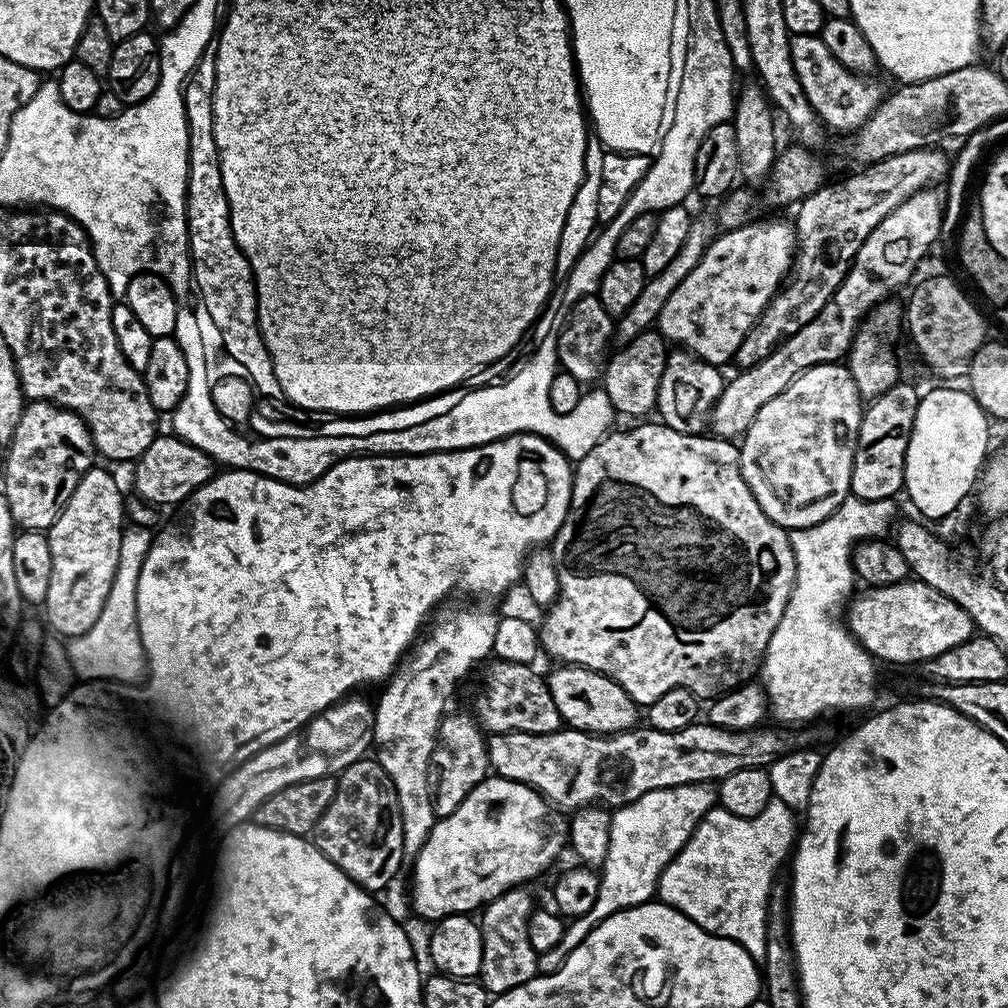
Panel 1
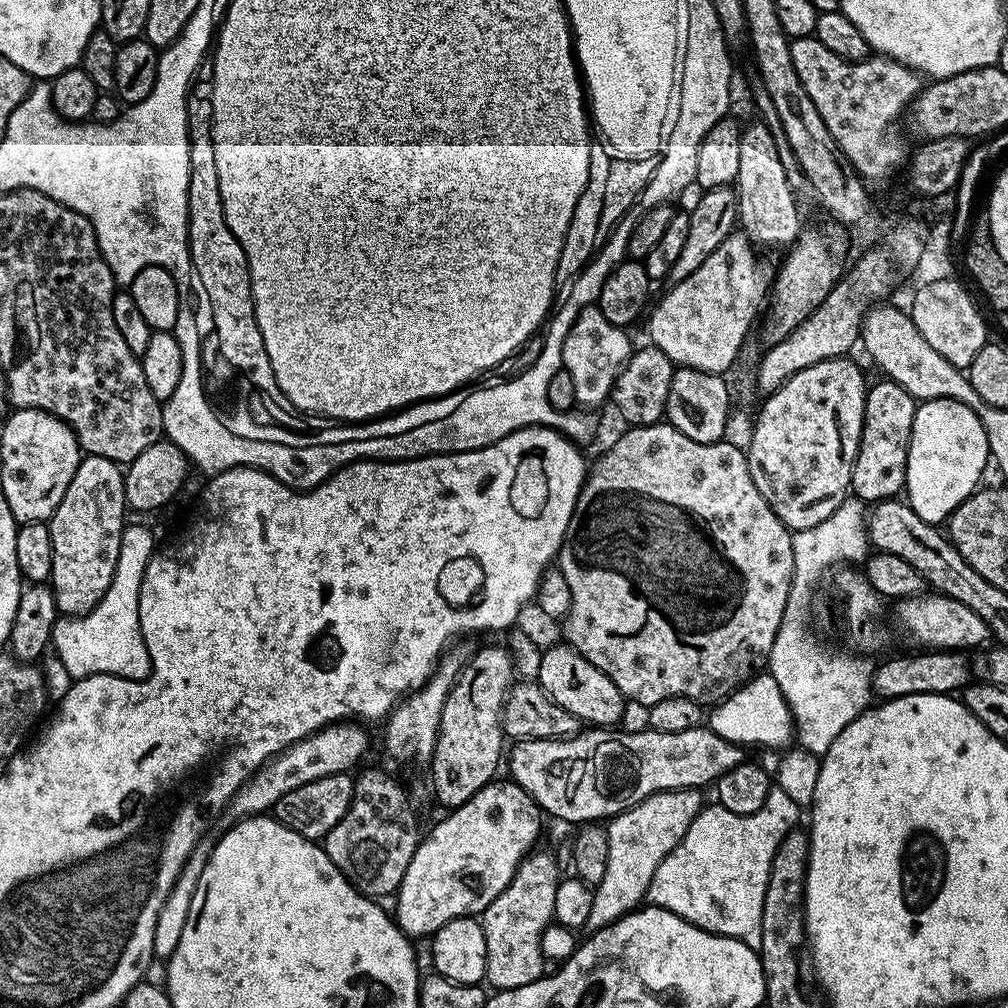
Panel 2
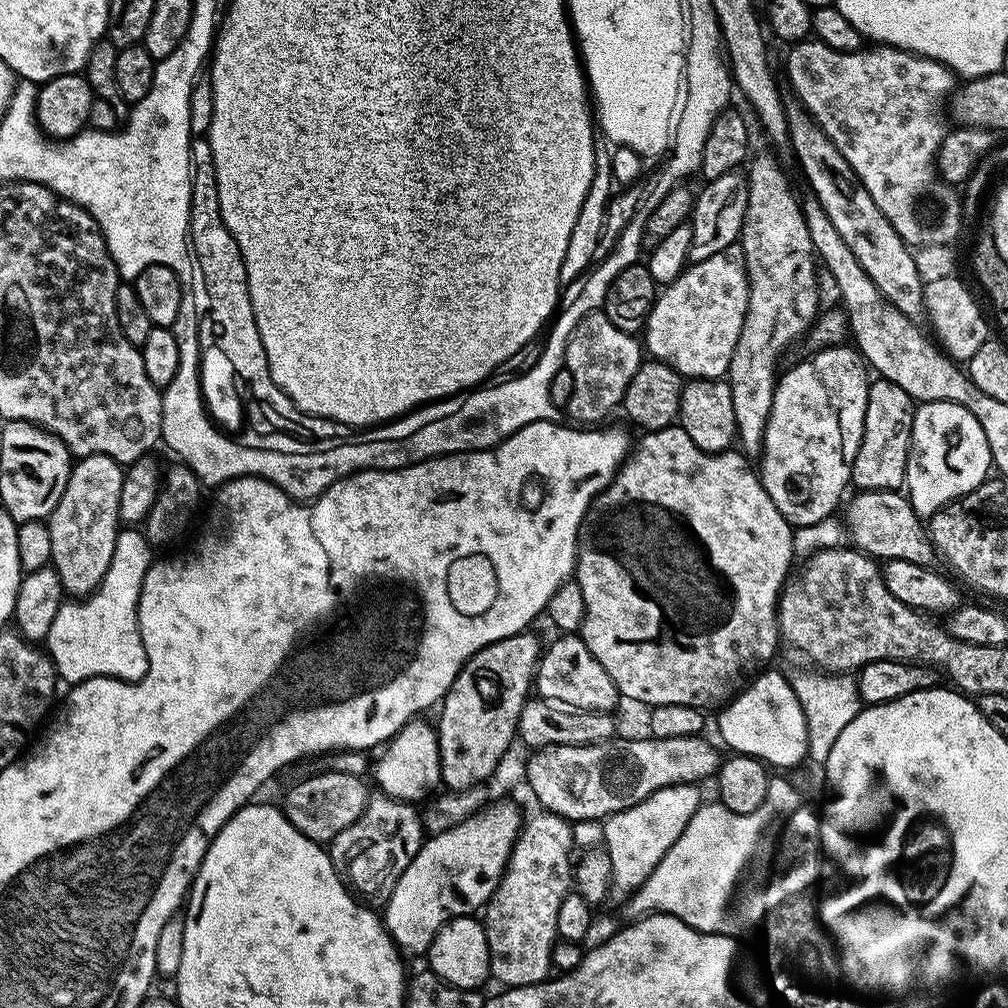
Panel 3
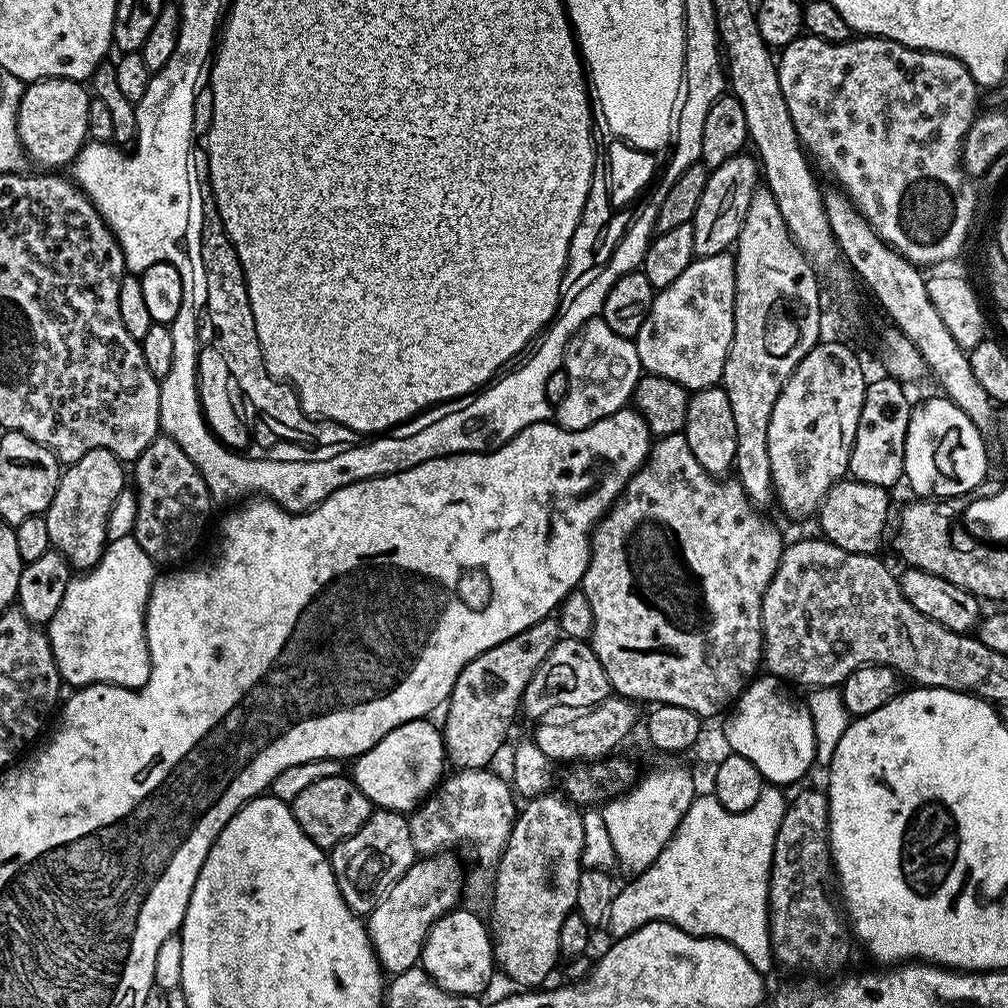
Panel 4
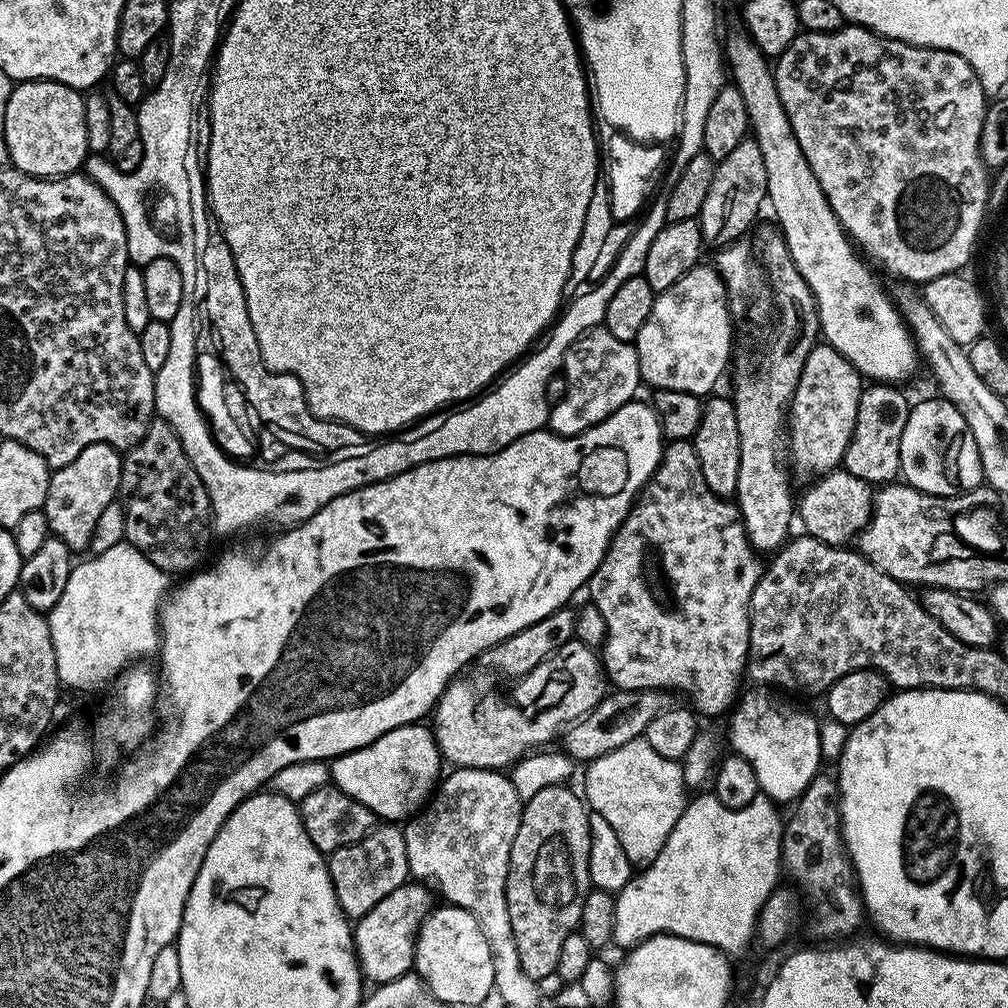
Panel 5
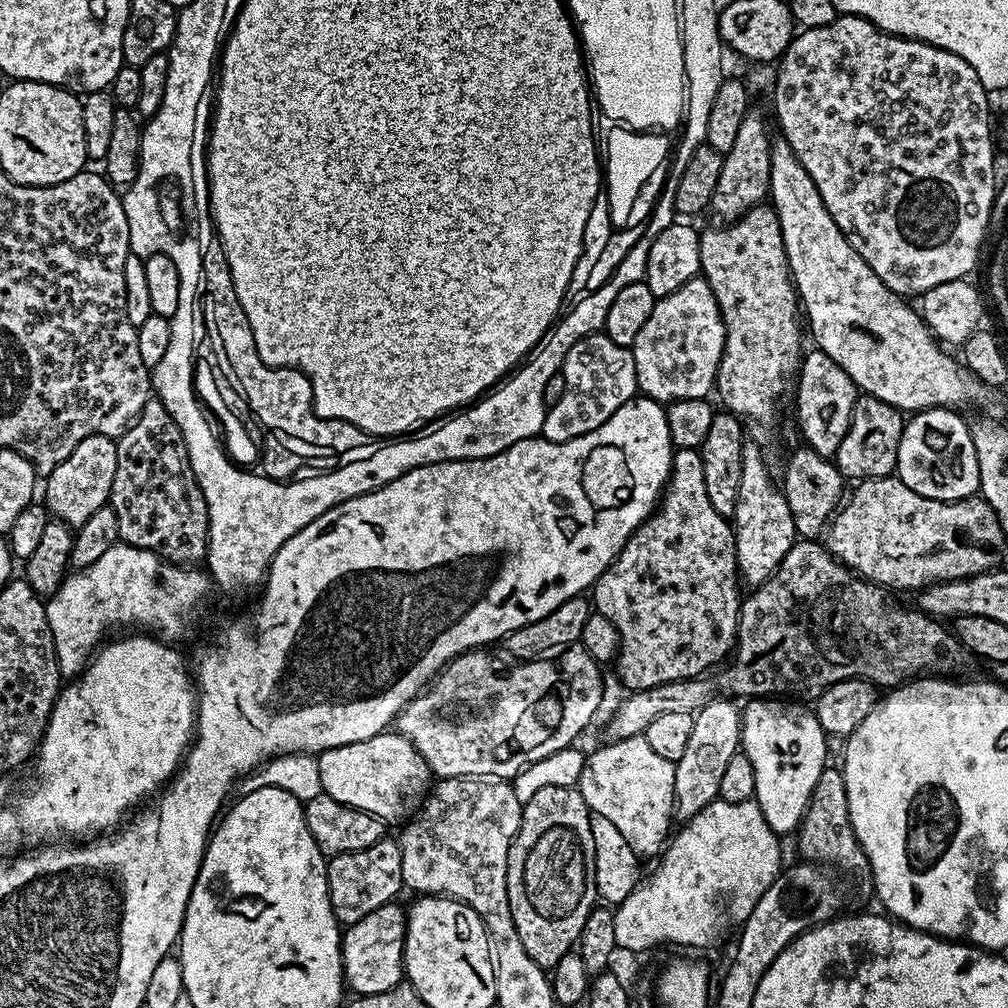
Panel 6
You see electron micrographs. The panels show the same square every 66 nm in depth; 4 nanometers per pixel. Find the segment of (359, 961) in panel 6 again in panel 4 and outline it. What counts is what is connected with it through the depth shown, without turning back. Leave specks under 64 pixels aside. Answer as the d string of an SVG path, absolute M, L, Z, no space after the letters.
M437 854L417 859L416 863L394 882L394 886L366 916L372 949L385 973L405 972L420 964L420 955L433 926L453 911L466 888L466 872L452 854Z

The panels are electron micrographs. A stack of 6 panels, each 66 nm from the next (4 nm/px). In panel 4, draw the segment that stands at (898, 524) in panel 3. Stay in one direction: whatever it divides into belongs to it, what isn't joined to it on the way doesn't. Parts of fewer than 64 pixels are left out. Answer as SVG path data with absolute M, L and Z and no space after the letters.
M851 478L838 481L820 504L818 521L824 531L821 532L823 539L847 552L875 553L888 528L888 511L892 508L892 500L888 496L891 496L889 489L882 486Z

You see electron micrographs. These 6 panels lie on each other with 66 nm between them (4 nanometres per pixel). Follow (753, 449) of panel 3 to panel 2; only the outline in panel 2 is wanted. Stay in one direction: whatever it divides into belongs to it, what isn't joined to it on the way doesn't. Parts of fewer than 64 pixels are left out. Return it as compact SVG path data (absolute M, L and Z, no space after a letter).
M763 122L747 125L742 134L742 147L738 161L738 174L734 181L737 201L738 228L754 246L780 248L795 244L800 235L801 209L797 207L796 196L786 180L781 159L774 146L774 132Z

